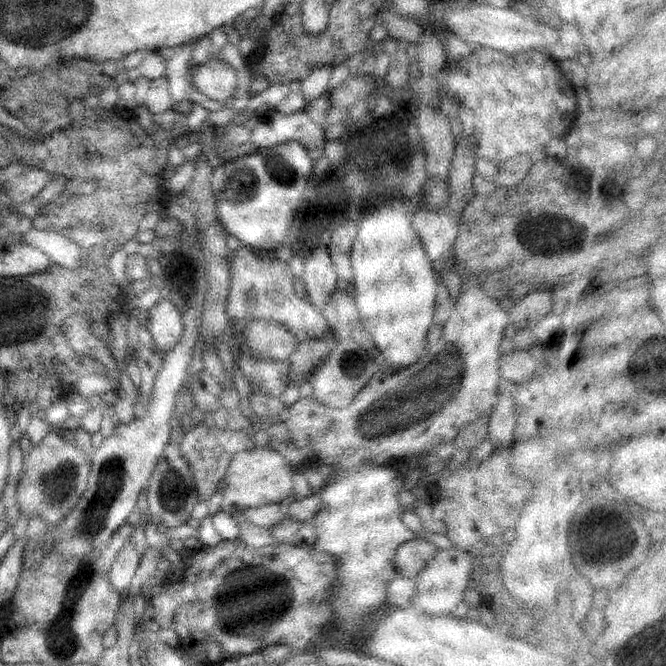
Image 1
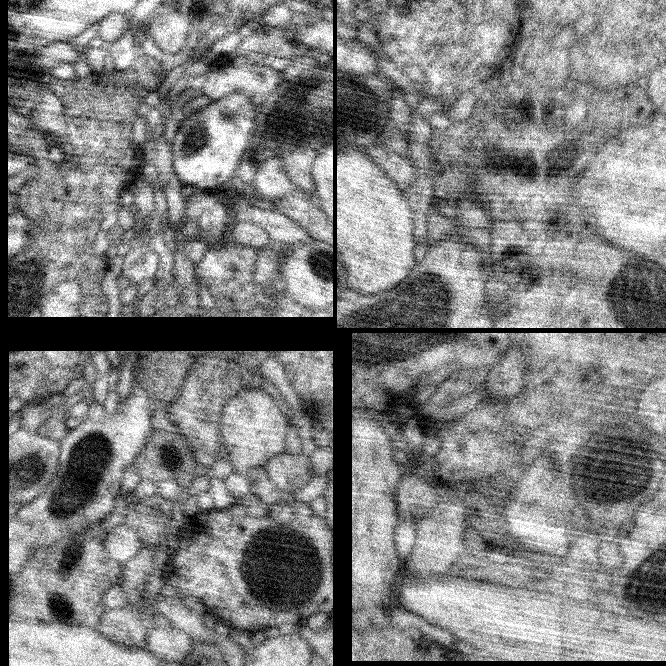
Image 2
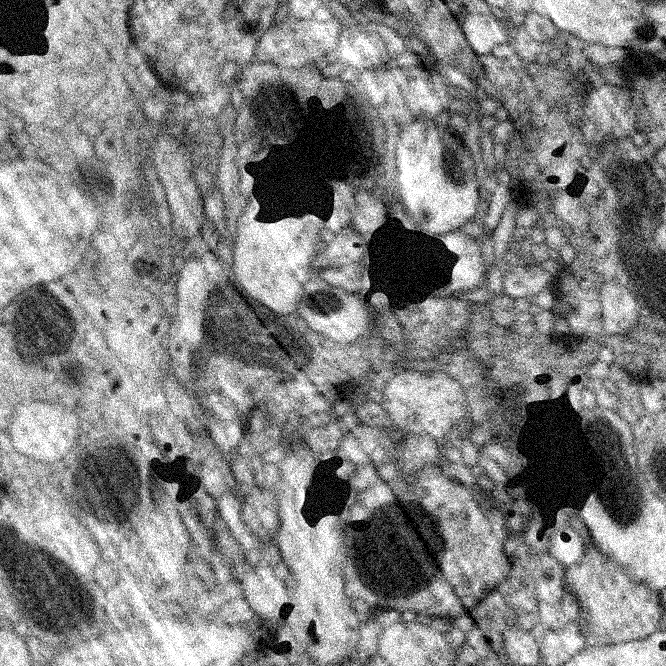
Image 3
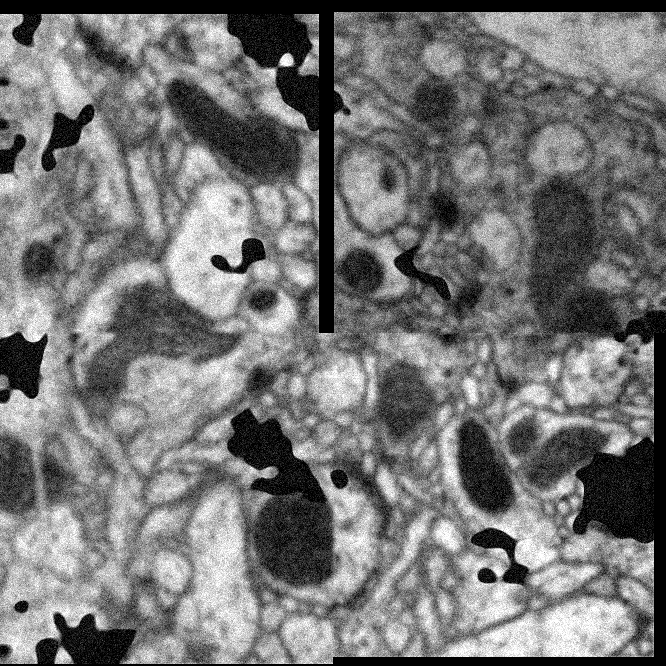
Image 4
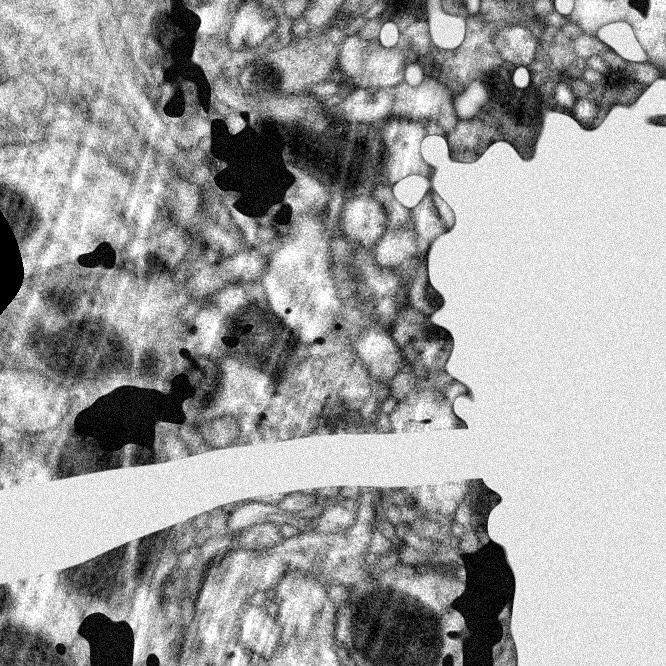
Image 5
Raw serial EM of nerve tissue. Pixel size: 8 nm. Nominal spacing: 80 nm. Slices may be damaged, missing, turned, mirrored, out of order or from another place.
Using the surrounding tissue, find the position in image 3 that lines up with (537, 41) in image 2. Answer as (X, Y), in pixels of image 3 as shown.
(119, 60)

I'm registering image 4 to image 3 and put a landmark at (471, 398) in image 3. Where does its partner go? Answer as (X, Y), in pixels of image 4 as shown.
(367, 384)

